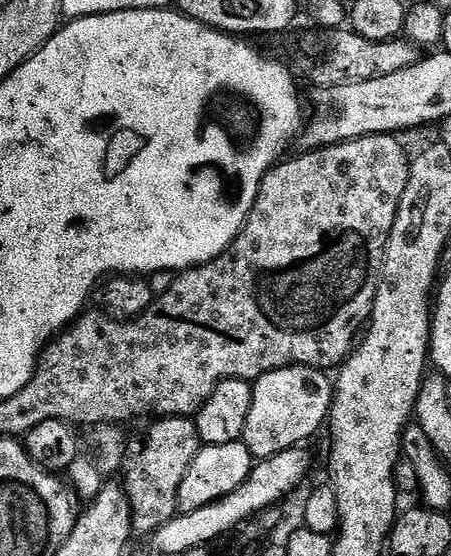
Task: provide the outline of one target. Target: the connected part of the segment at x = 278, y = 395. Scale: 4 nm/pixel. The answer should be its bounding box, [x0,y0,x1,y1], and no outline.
[240,369,330,461]

